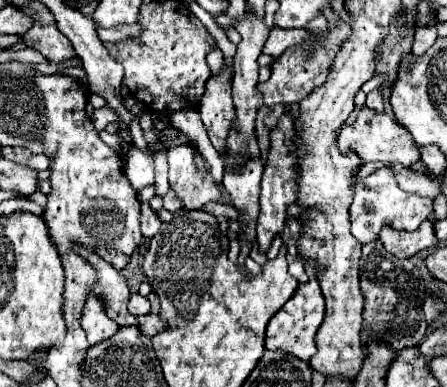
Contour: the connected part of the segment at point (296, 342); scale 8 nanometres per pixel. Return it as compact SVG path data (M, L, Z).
M306 267L306 273L310 281L306 285L300 285L294 297L284 303L284 309L280 309L276 317L272 317L272 321L268 323L266 341L264 341L266 349L280 349L282 353L300 357L302 361L310 361L310 357L316 353L314 335L316 335L316 329L322 325L322 317L324 317L324 295L320 293L320 285L314 275L314 269Z

